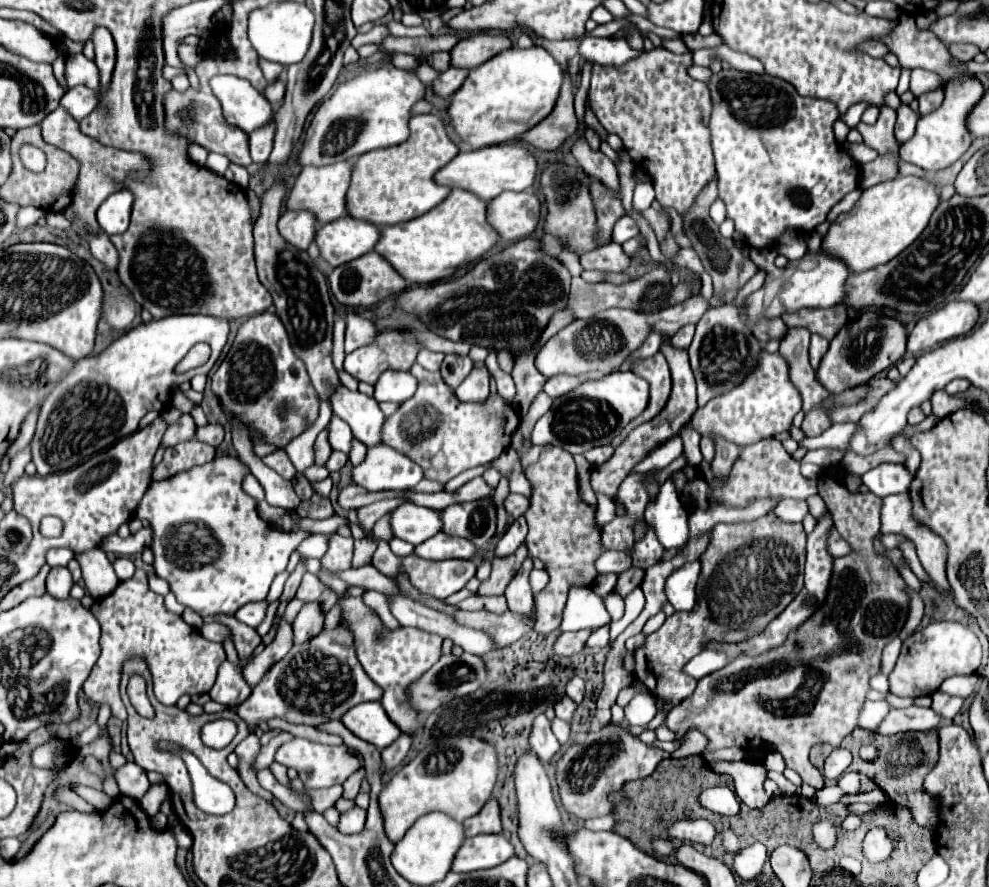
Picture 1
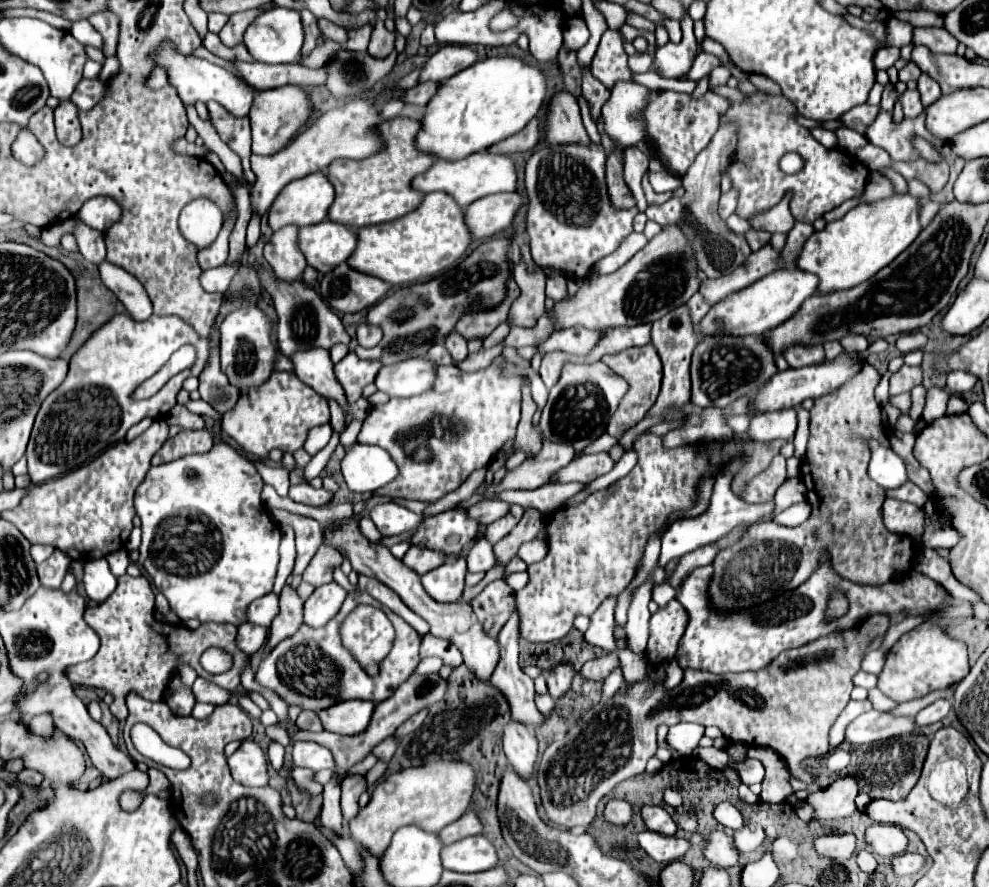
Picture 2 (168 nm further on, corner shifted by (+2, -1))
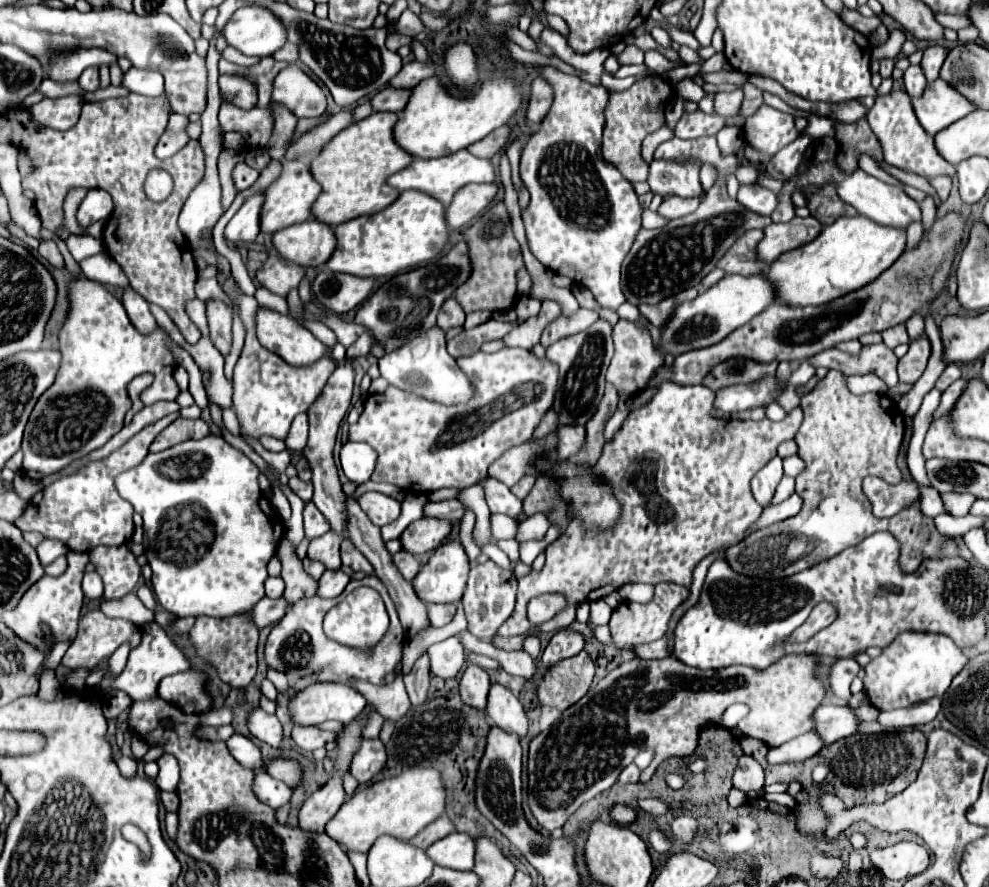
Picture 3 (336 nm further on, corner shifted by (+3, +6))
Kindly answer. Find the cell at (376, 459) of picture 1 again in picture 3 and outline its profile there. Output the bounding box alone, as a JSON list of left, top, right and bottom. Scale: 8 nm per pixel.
[341,442,377,482]

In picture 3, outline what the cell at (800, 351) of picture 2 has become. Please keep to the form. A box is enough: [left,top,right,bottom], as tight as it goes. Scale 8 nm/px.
[807,344,897,388]

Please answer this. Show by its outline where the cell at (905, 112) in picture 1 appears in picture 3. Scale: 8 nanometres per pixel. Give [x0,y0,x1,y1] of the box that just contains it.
[903,66,927,98]

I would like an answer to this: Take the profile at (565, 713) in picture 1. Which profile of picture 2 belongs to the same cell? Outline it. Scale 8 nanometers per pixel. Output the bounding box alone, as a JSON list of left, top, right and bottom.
[548,663,574,699]

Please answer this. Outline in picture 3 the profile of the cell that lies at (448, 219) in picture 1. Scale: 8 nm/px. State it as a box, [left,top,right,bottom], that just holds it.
[327,190,449,278]

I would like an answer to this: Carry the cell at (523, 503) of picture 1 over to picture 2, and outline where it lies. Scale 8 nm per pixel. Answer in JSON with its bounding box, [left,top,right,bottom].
[466,501,508,525]

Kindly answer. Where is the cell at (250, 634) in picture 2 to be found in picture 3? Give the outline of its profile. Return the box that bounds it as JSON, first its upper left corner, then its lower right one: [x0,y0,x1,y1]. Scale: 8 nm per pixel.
[251,598,287,630]

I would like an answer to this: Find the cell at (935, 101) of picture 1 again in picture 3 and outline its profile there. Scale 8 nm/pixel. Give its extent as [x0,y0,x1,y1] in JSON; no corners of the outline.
[921,46,947,82]

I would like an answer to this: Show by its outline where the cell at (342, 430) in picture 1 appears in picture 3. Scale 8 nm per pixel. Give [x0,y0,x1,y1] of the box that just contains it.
[285,414,309,452]

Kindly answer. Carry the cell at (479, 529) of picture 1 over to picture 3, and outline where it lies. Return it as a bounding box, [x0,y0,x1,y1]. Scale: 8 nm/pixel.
[399,518,453,554]

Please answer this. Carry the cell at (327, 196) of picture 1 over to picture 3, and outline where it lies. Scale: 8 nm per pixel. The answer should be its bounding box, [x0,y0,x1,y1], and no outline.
[261,160,321,234]

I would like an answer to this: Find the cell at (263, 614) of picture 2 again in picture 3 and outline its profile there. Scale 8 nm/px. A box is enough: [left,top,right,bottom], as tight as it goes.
[265,578,283,598]

